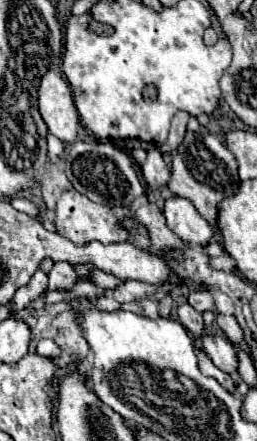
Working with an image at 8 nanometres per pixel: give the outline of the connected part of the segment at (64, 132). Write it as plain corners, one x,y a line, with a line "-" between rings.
49,70
39,86
39,110
49,126
49,132
61,142
75,142
79,128
79,112
73,104
71,88
67,80

